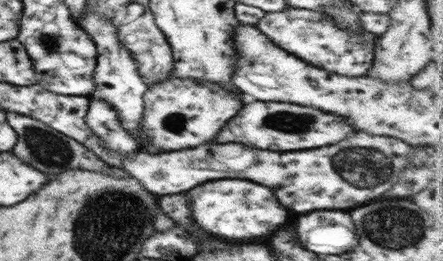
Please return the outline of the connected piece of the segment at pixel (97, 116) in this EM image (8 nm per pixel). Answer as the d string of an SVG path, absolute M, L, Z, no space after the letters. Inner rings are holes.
M91 98L85 122L101 142L118 155L130 155L140 149L138 138L121 126L114 105L108 101Z

